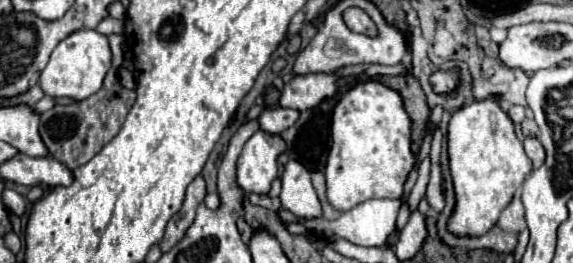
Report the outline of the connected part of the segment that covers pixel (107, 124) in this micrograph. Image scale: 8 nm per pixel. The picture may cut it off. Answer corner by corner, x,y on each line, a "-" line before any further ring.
110,35
110,49
112,49
112,69
110,75
106,75
106,83
102,91
94,93
92,97
72,103
72,105
56,105
50,111
40,115
40,137
44,145
48,147
50,155
70,169
80,167
82,163
88,163
98,151
118,133
118,127
122,127
130,107
134,105
136,91
134,89
124,89
118,85
116,77
116,67
122,65
122,35

